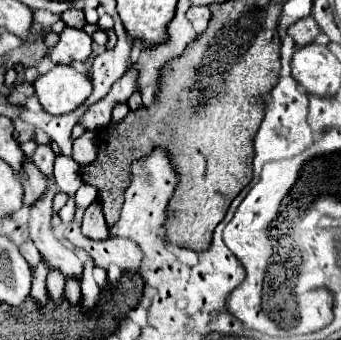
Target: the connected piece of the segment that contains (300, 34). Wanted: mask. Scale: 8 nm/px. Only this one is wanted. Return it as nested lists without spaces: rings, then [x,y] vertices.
[[[304,17],[288,27],[288,35],[296,43],[296,47],[304,47],[304,45],[312,43],[318,33],[320,33],[320,27],[312,17]]]

